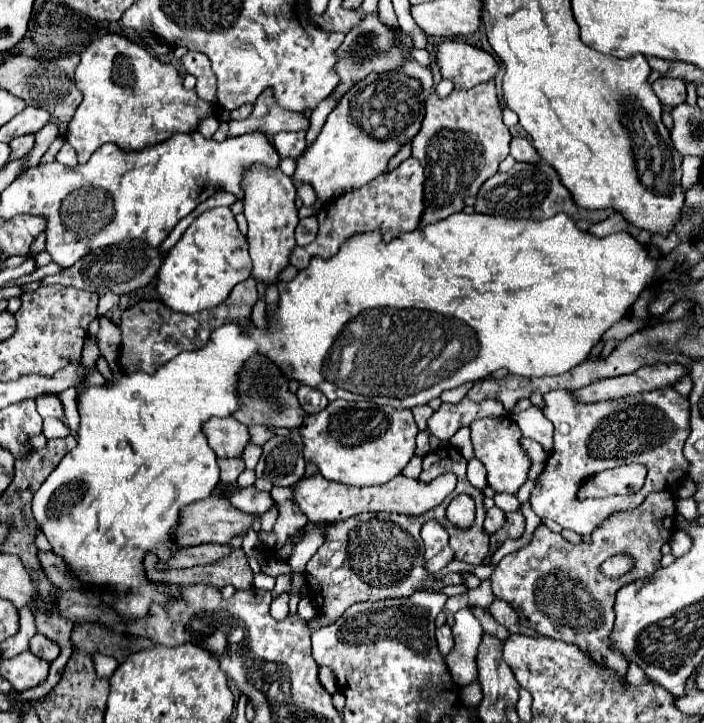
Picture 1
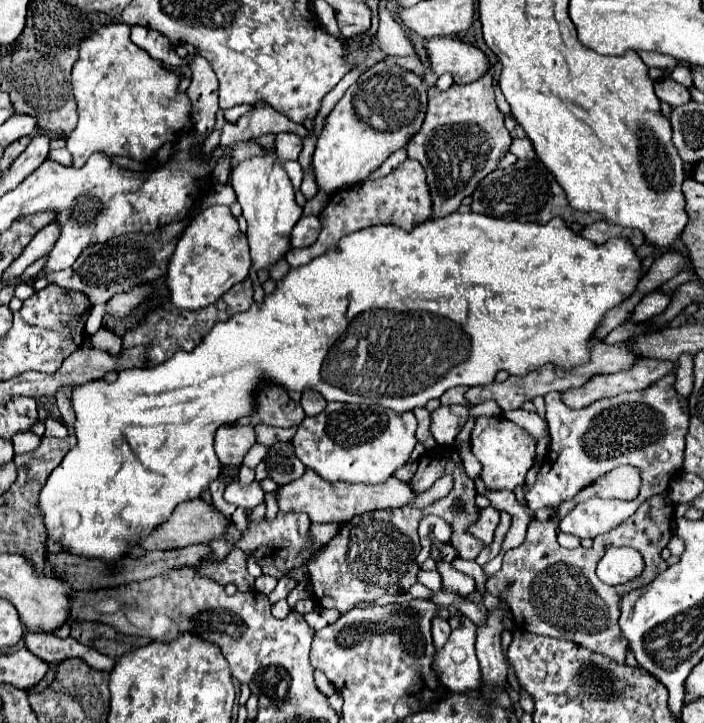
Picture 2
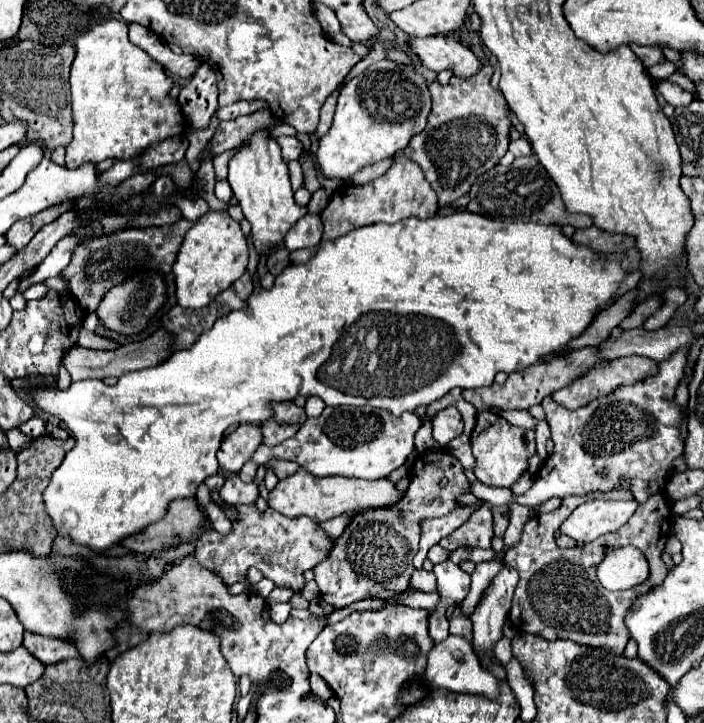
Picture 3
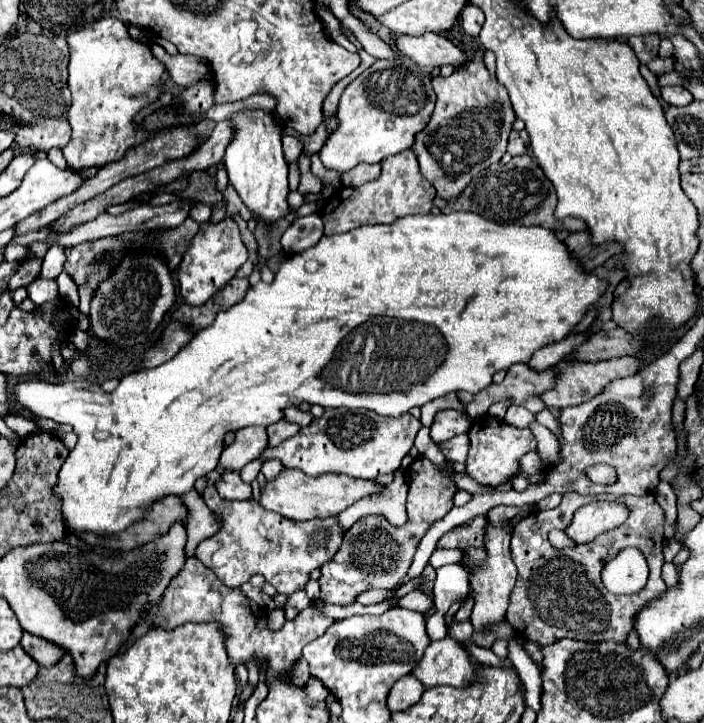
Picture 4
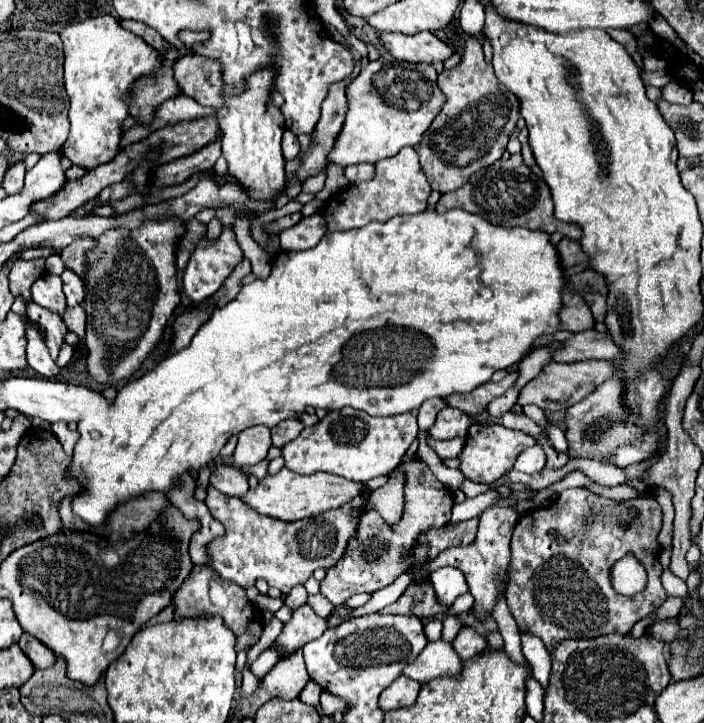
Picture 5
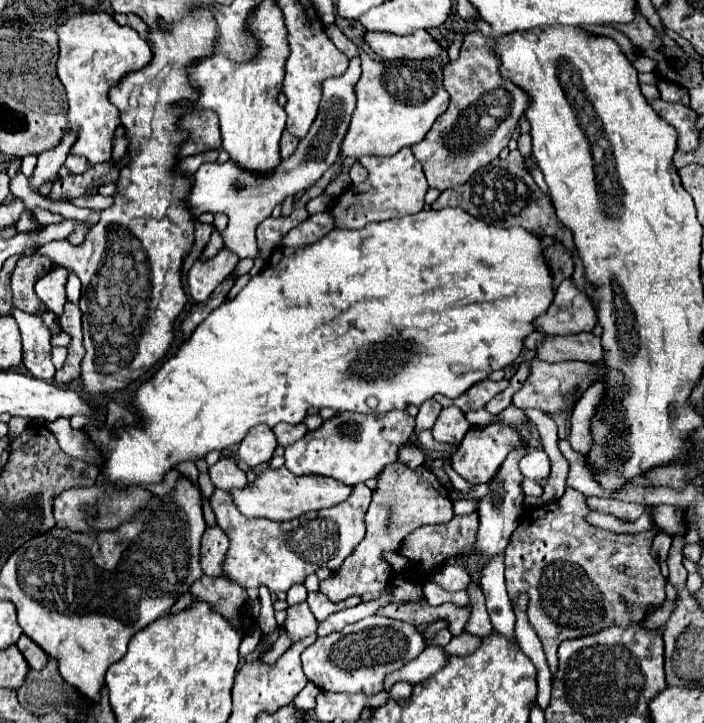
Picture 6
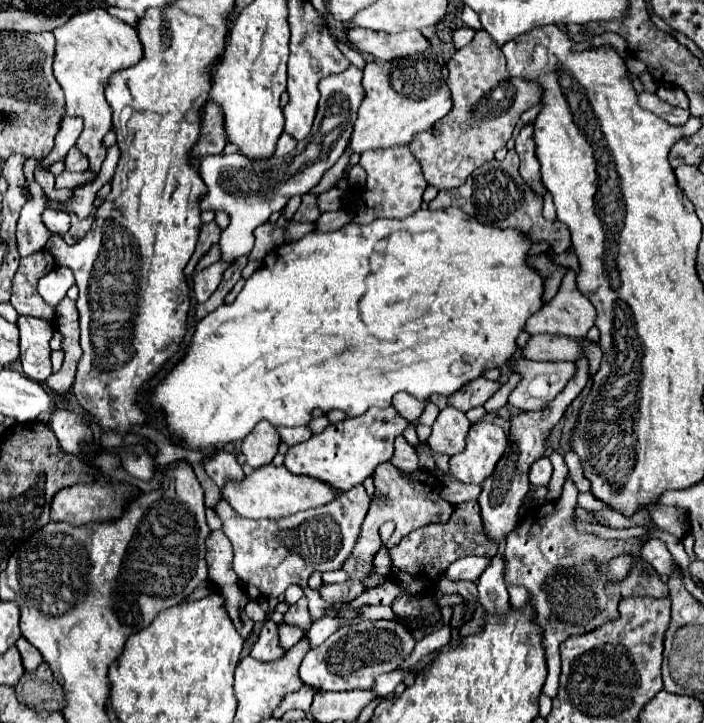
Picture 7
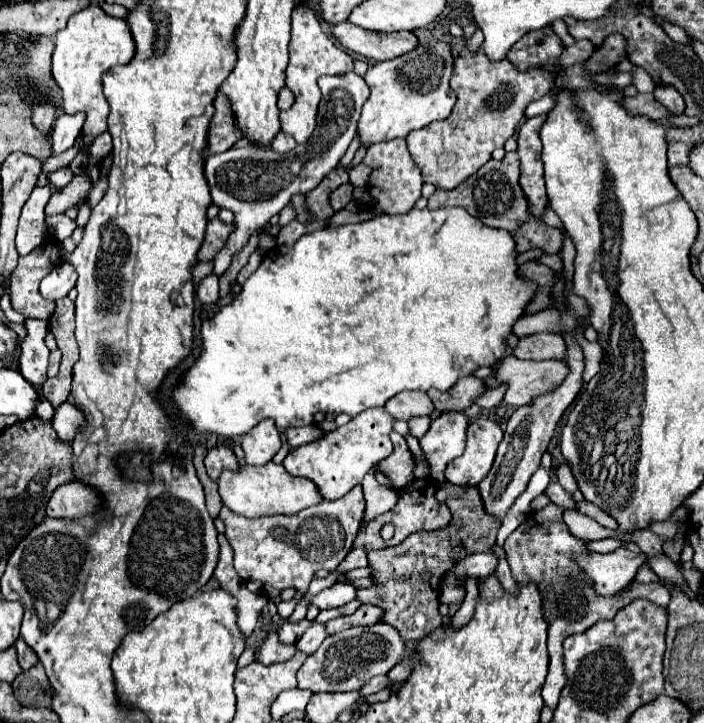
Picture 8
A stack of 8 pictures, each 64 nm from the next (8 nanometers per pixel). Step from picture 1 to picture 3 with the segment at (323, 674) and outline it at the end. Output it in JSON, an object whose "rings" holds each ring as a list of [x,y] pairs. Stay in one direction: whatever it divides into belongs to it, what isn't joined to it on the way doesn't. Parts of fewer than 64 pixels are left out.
{"rings":[[[310,674],[310,688],[312,688],[312,694],[318,696],[320,700],[328,700],[332,696],[332,690],[328,688],[328,684],[320,676]]]}

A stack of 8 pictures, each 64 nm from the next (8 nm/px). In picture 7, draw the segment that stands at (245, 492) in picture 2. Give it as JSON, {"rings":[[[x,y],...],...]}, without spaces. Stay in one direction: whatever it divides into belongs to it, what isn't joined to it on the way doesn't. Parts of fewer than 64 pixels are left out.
{"rings":[[[224,450],[214,452],[212,458],[204,460],[204,468],[206,468],[206,474],[212,478],[212,482],[218,486],[224,486],[228,478],[234,478],[234,480],[244,478],[242,466],[236,462],[236,456],[232,452],[224,452]]]}

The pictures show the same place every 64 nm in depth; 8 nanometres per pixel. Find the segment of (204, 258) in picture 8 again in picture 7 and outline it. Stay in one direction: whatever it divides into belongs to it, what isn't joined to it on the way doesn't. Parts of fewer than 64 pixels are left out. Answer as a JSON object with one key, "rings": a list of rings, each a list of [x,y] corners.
{"rings":[[[210,222],[210,224],[204,224],[204,226],[202,226],[200,238],[198,238],[198,246],[196,246],[196,252],[192,254],[192,258],[190,258],[188,266],[186,266],[186,274],[190,274],[190,272],[194,270],[194,266],[196,266],[196,262],[198,262],[214,244],[218,244],[220,232],[222,232],[222,230],[218,228],[216,222]]]}

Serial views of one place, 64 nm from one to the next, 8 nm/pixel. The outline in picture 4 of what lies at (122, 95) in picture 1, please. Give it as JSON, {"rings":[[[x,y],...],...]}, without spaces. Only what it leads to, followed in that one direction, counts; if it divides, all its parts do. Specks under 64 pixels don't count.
{"rings":[[[114,16],[84,24],[70,32],[66,42],[70,48],[68,88],[72,106],[68,110],[68,122],[72,126],[72,138],[62,152],[72,170],[100,168],[120,160],[130,146],[152,136],[152,132],[142,132],[134,124],[134,116],[162,94],[160,78],[164,66],[152,56],[150,46],[132,40],[132,36],[128,36],[128,26]]]}

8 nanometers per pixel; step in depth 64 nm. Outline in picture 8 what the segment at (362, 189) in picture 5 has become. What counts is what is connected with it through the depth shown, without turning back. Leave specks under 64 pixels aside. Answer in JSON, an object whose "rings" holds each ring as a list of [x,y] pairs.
{"rings":[[[404,140],[372,144],[364,156],[364,164],[372,168],[370,194],[376,198],[376,208],[380,208],[384,214],[408,212],[414,206],[414,202],[420,198],[422,174],[420,174],[418,166],[412,162]]]}

